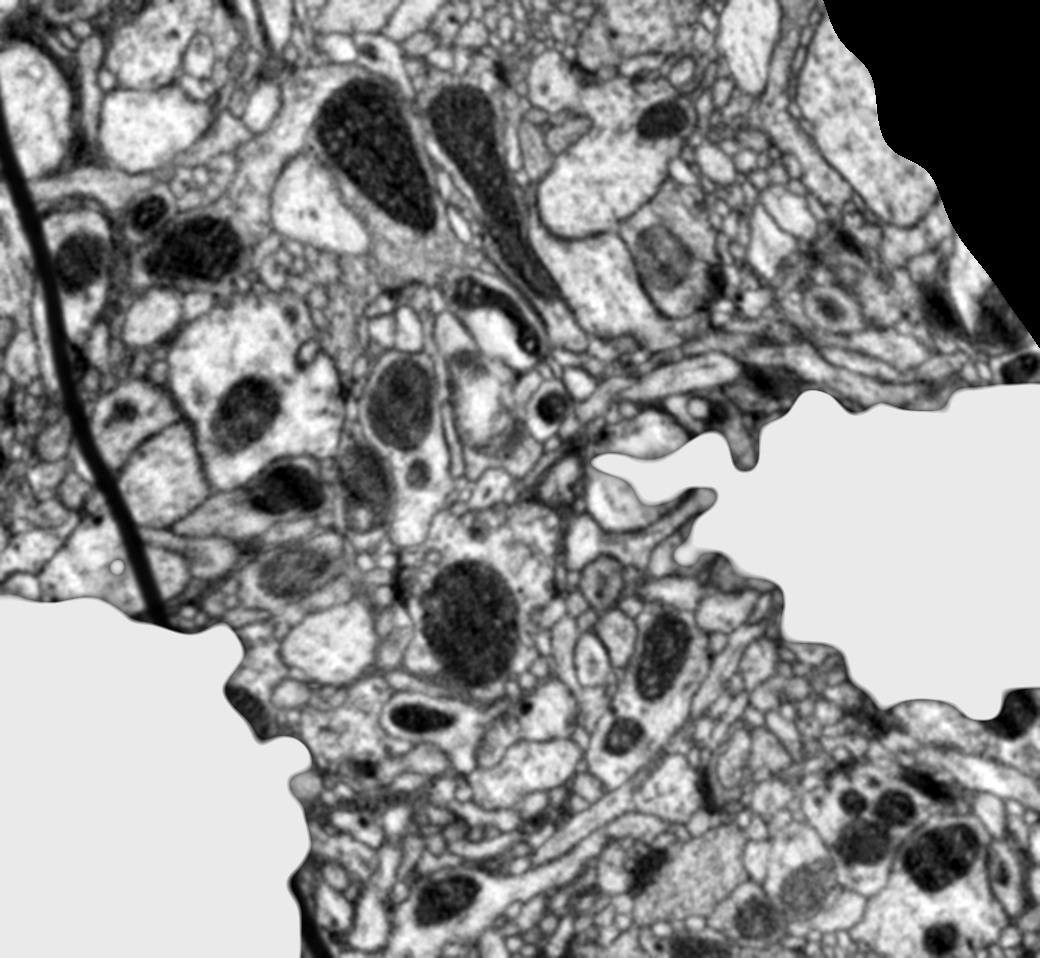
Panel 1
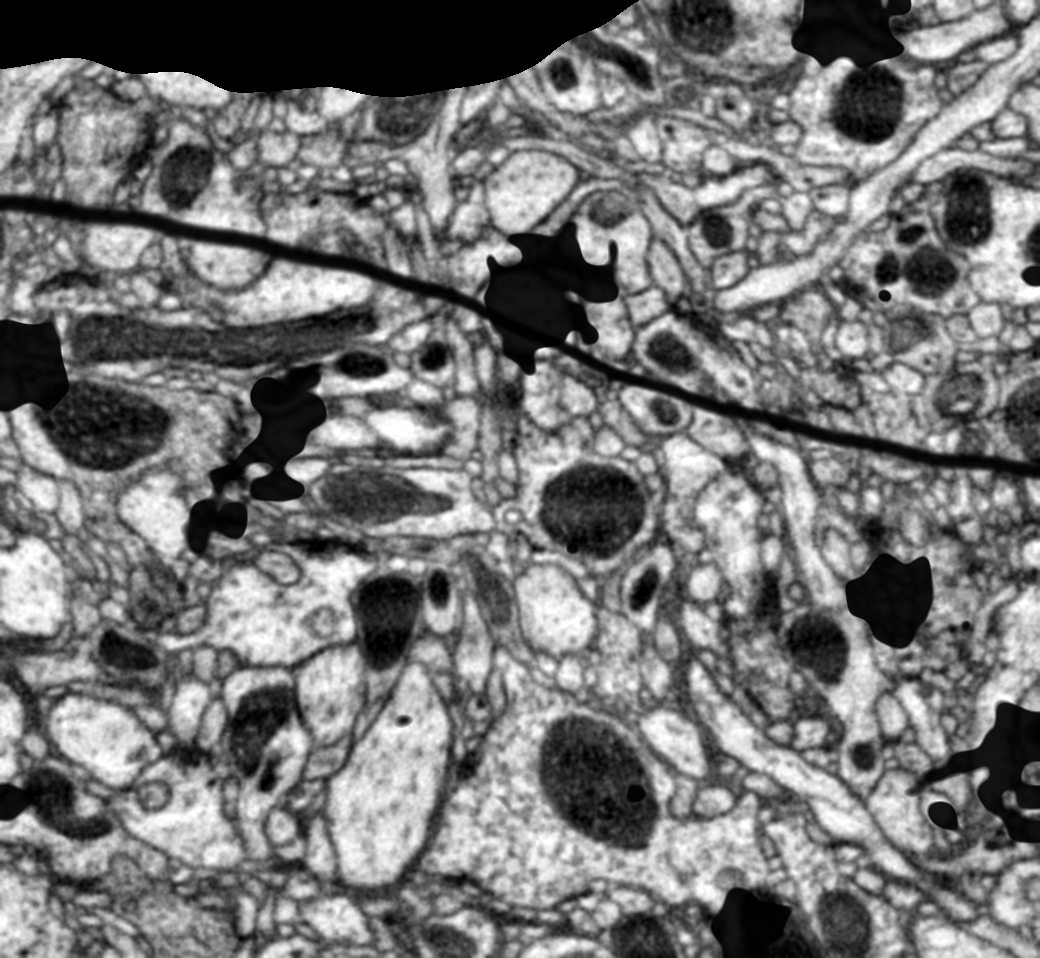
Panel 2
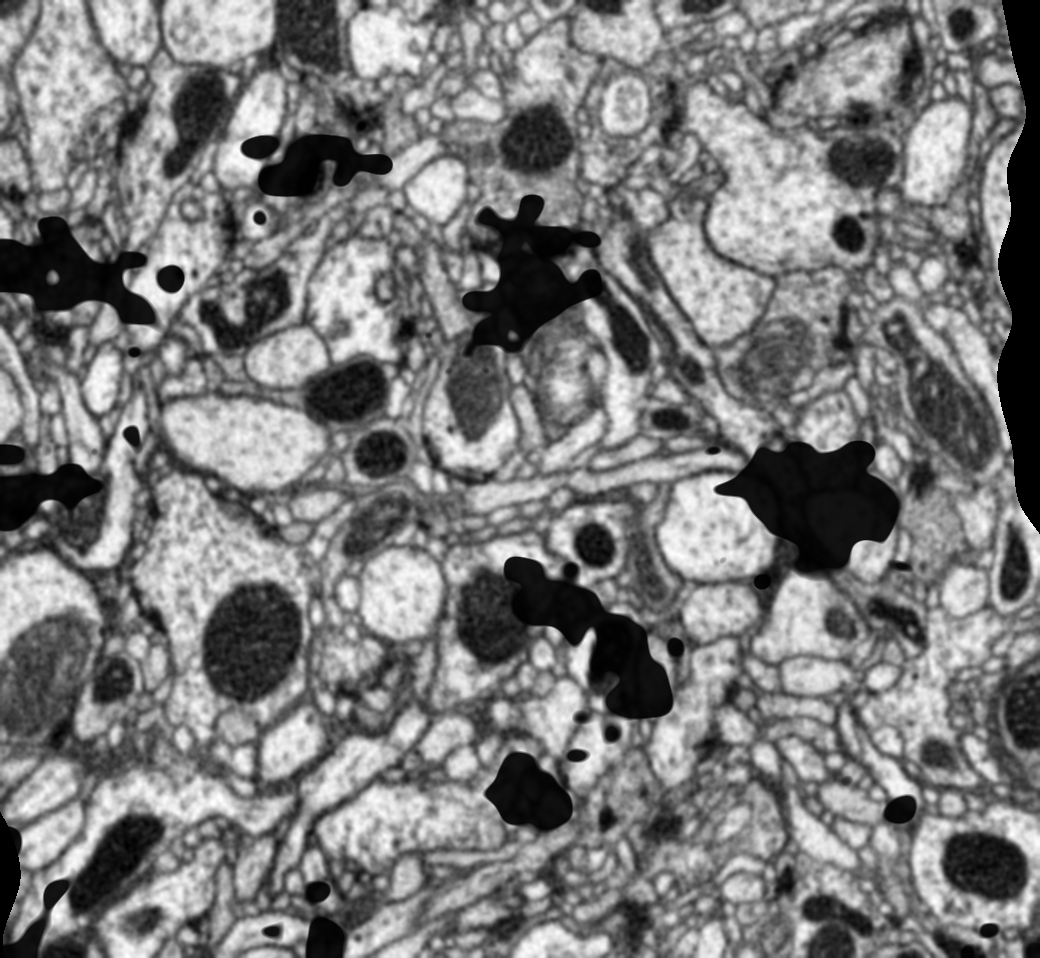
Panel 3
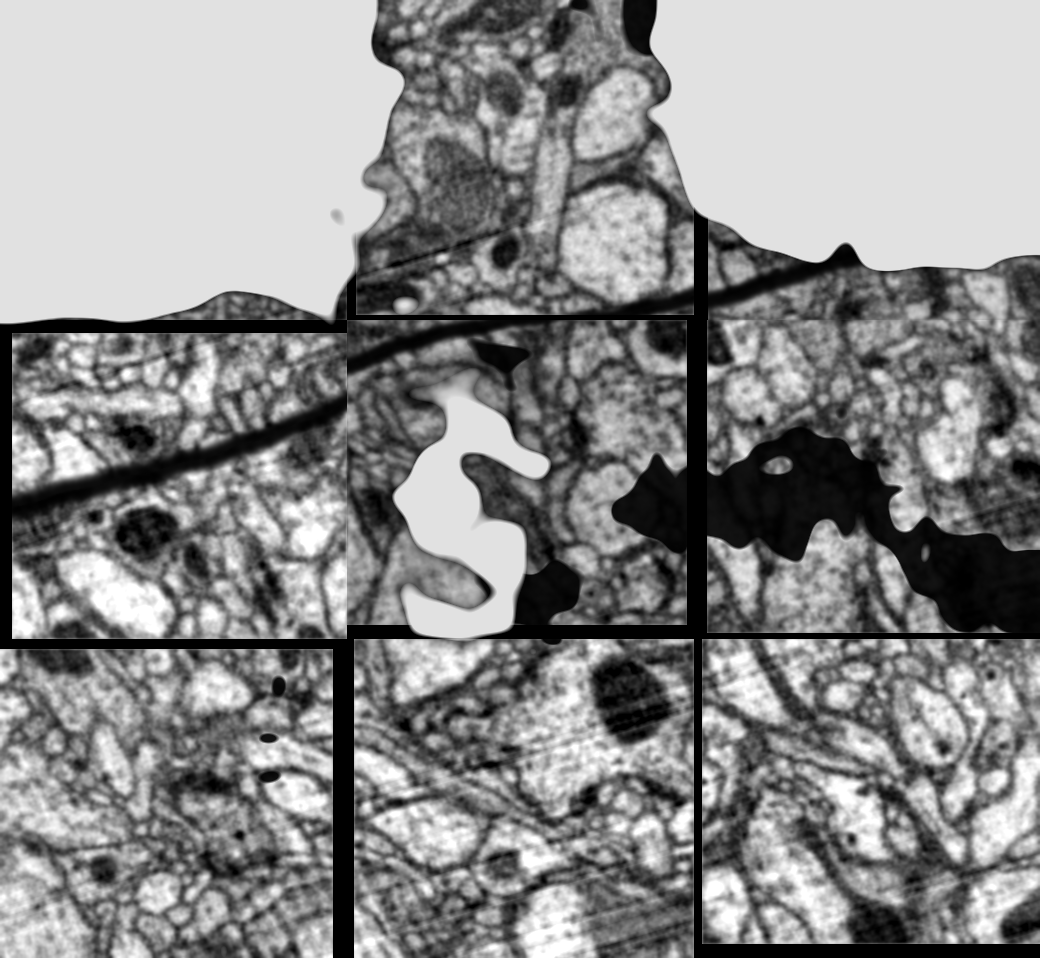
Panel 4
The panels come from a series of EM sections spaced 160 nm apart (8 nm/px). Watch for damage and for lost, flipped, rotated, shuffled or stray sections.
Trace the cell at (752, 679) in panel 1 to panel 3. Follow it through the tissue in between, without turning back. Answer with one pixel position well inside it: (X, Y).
(809, 764)

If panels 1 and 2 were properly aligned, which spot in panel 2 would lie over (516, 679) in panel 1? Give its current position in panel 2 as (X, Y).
(649, 488)

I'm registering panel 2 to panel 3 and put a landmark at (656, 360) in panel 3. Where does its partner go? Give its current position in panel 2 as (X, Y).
(368, 346)

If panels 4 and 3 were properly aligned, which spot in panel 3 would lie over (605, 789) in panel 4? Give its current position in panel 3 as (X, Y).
(172, 627)

